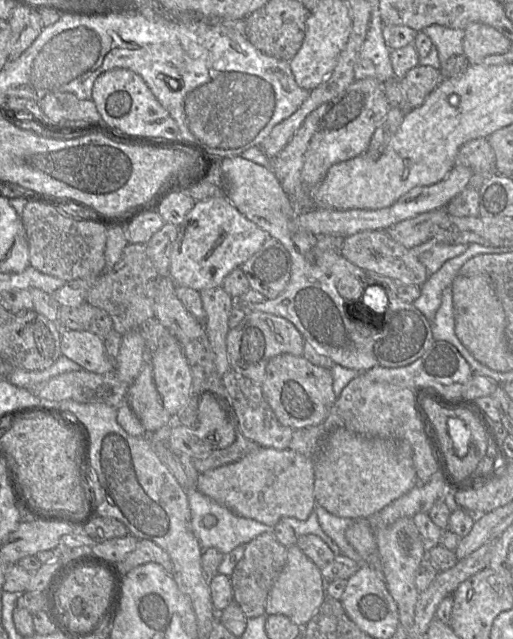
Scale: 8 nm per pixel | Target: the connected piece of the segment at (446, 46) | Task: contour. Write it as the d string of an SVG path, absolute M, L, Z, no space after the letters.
M430 25L421 32L426 34L436 47L441 66L454 55L463 54L463 29L452 29L440 25Z

